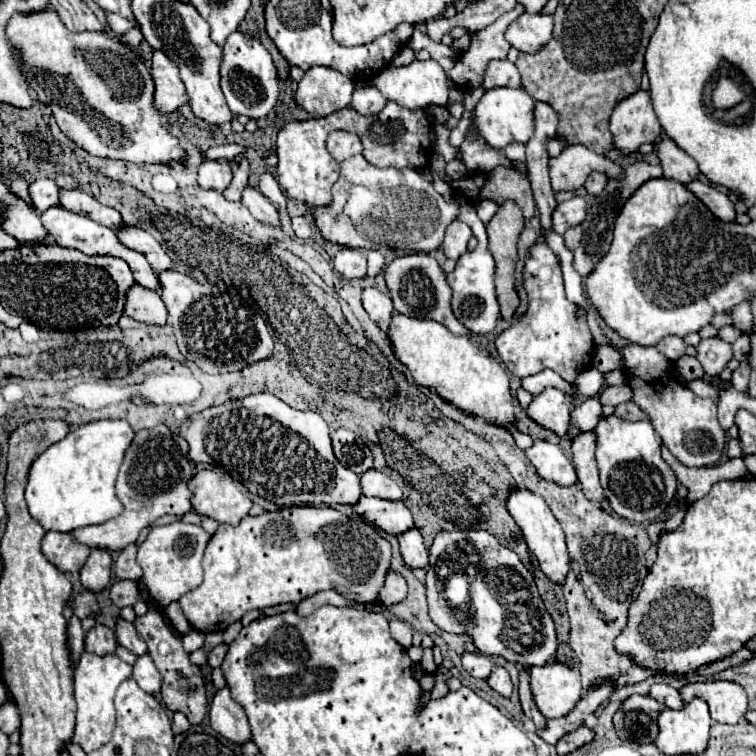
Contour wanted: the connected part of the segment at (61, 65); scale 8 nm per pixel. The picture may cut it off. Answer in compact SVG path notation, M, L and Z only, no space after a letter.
M51 8L29 14L13 14L7 22L5 34L13 50L19 54L19 66L29 82L29 88L41 102L49 104L61 132L79 148L93 156L135 164L185 164L187 152L181 148L179 138L161 124L161 114L157 114L157 108L153 106L153 78L149 68L121 40L109 36L107 32L71 32Z

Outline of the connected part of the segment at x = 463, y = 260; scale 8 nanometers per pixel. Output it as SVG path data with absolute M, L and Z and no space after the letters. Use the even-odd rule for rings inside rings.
M463 204L461 210L459 210L459 216L457 220L469 224L469 228L473 230L473 236L479 240L477 242L477 248L473 252L465 252L459 260L457 260L457 266L451 274L447 274L447 282L453 290L453 300L451 300L451 306L453 306L453 314L455 318L475 336L483 336L483 334L489 334L493 332L497 320L501 318L499 314L499 304L497 304L497 298L495 298L495 286L493 286L493 276L495 276L495 262L487 250L487 234L485 234L485 224L481 222L481 218L477 216L475 212L475 206L469 206L469 204Z

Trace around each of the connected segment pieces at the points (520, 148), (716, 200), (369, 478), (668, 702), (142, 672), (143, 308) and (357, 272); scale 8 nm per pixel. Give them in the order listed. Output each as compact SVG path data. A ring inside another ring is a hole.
M509 144L503 152L511 162L525 162L525 144Z
M693 180L689 184L685 184L689 192L693 192L697 198L701 198L701 202L705 202L705 206L719 218L725 222L735 220L735 208L733 202L729 200L727 194L715 190L711 184L703 184L699 180Z
M367 470L361 474L361 490L365 496L385 498L385 500L401 500L401 488L395 480L391 480L381 470Z
M665 682L653 684L651 690L649 690L649 696L655 698L657 702L665 704L667 708L673 708L673 710L681 710L683 708L683 698L681 698L679 690L675 690L673 686L669 686Z
M149 654L137 656L137 662L133 666L133 680L149 694L153 694L161 688L161 674L155 668L155 662Z
M137 284L129 288L127 300L125 300L125 314L145 324L165 324L167 322L167 308L159 292L145 290L143 286L137 286Z
M341 248L335 258L333 264L337 268L337 272L341 272L345 278L365 278L365 270L367 270L367 262L363 256L363 250L357 248Z

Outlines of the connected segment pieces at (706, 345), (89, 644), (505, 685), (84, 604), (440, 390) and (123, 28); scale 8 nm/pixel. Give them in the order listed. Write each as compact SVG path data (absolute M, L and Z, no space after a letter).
M707 338L697 344L697 360L701 362L703 370L711 376L719 374L731 358L733 358L731 344L719 338Z
M95 624L87 634L85 634L85 650L95 652L95 654L109 654L117 646L115 632L103 624Z
M495 668L495 672L489 676L487 684L489 684L495 692L499 692L501 696L511 698L513 684L511 684L511 678L509 678L509 674L507 674L507 670L505 670L505 668Z
M85 590L77 596L73 596L73 600L69 602L73 608L75 608L75 614L79 618L85 618L85 616L97 616L99 608L97 608L97 602L95 602L95 594Z
M395 312L389 338L397 360L409 368L415 384L435 390L443 400L455 404L465 414L483 418L489 424L505 428L515 424L509 376L485 348L471 340L471 336L455 336L435 320L415 320Z
M107 14L107 22L113 28L113 32L117 32L117 34L125 34L137 26L135 22L129 22L129 18L123 18L121 14Z

